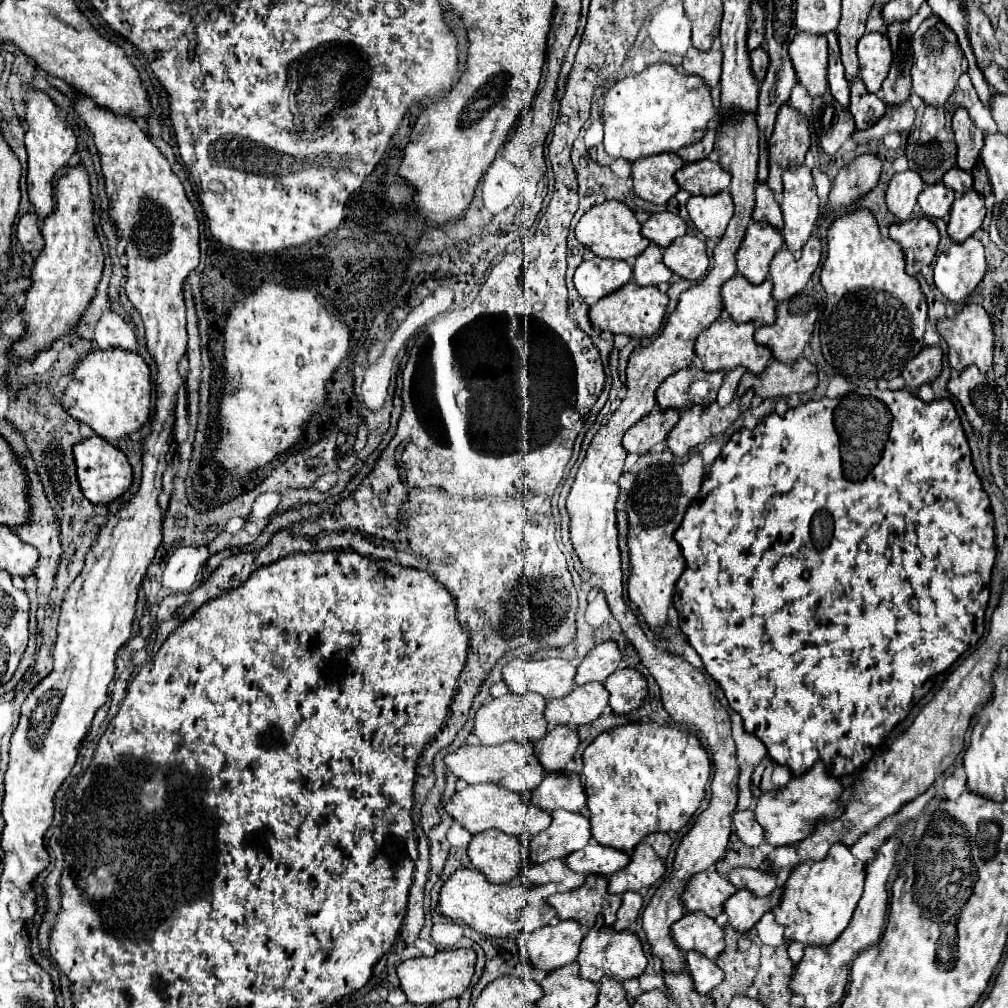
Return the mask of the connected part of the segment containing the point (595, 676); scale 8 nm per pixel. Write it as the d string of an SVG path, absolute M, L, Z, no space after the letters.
M614 640L602 642L596 648L588 652L588 656L582 660L576 672L576 684L586 682L604 682L622 662L622 652L618 650L618 644Z

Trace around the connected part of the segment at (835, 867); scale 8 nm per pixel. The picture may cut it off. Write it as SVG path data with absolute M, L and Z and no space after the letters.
M840 844L832 846L824 860L796 866L782 888L780 904L772 910L776 924L784 926L784 938L788 942L802 942L804 946L834 942L848 926L858 900L862 898L864 876L864 862L854 858L848 846Z

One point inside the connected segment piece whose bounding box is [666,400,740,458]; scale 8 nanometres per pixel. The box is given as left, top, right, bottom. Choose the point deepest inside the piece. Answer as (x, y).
(698, 424)

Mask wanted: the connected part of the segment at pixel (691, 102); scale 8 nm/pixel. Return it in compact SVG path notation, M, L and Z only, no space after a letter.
M654 64L648 66L642 74L618 80L604 96L602 114L604 114L604 150L612 158L626 158L630 162L652 154L678 152L680 148L690 146L692 142L700 142L708 130L708 124L718 118L718 110L714 106L708 86L704 86L704 80L680 74L672 64Z

